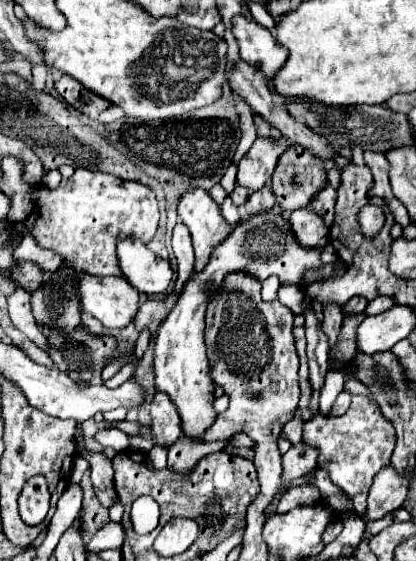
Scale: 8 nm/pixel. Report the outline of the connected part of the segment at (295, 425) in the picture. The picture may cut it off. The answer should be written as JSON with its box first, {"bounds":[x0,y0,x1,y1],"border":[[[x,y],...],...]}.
{"bounds":[282,413,302,445],"border":[[[296,413],[294,419],[284,425],[282,437],[284,437],[286,441],[290,441],[292,445],[300,443],[300,439],[302,439],[302,419],[300,419],[300,413]]]}

